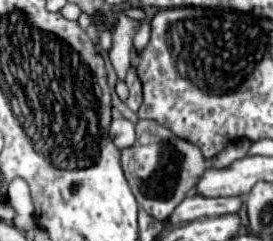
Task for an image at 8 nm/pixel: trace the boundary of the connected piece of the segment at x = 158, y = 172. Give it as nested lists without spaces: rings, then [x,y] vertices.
[[[139,120],[137,122],[137,140],[133,146],[121,150],[121,166],[125,172],[125,178],[143,210],[147,210],[151,216],[159,220],[167,220],[169,214],[175,210],[175,206],[185,198],[185,194],[195,188],[199,176],[207,168],[225,168],[233,164],[235,160],[243,158],[249,150],[249,140],[237,140],[231,142],[223,152],[219,152],[215,158],[203,158],[199,148],[179,136],[175,136],[171,130],[161,126],[155,120]]]

